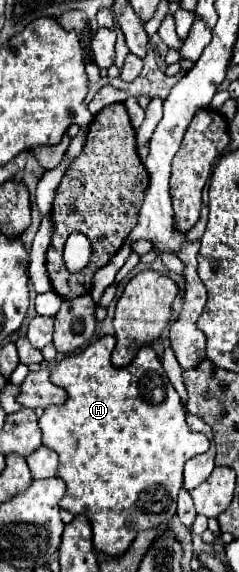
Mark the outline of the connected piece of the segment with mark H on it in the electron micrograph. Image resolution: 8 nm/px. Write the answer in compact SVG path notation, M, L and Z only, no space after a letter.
M107 335L100 340L96 340L94 344L86 346L82 352L78 354L72 354L72 356L66 356L54 370L52 370L52 382L56 386L62 386L66 388L68 392L68 400L62 404L62 406L48 406L42 414L42 418L38 420L40 428L42 428L42 440L44 440L44 446L56 450L58 458L60 458L60 466L58 466L58 476L66 482L66 496L60 500L60 508L68 510L68 512L74 512L74 514L80 514L80 508L82 512L88 516L90 520L90 526L92 526L92 542L94 542L94 548L100 550L100 552L106 552L106 554L112 554L112 556L118 556L120 552L126 552L128 544L136 538L138 532L142 530L150 530L154 526L164 526L168 524L174 514L176 514L176 496L178 496L178 490L182 488L184 484L184 464L196 456L196 454L202 454L208 450L210 442L204 434L196 434L196 432L190 432L188 430L188 424L186 424L186 410L184 410L184 404L180 402L180 396L178 392L174 390L174 386L170 384L168 380L168 374L160 362L160 358L156 356L156 352L152 350L152 346L144 346L138 350L136 358L124 366L124 368L116 368L112 366L110 362L110 354L112 354L116 346L116 339L114 336Z

